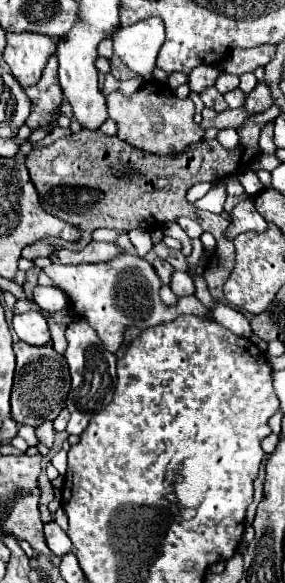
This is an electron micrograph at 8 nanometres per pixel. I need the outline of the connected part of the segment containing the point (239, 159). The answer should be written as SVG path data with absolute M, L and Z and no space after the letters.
M264 124L240 126L240 144L236 146L236 150L224 150L218 140L202 140L184 152L156 156L136 150L130 144L122 142L118 136L106 136L100 130L80 130L78 134L56 140L50 146L32 150L26 156L26 168L30 172L32 184L38 190L42 206L60 220L78 226L82 230L82 238L78 244L70 244L60 238L42 238L32 246L26 246L22 250L22 258L34 260L40 256L50 256L54 250L60 248L80 250L92 242L92 232L96 228L144 228L152 232L166 222L174 222L176 218L186 216L196 220L206 232L210 232L218 240L220 250L216 250L214 256L208 258L204 280L212 298L226 304L222 286L234 268L234 244L224 238L228 220L212 212L200 212L190 202L186 202L184 194L196 182L218 182L224 176L240 172L244 164L248 166L248 162L252 162L260 154L258 136L262 126Z

